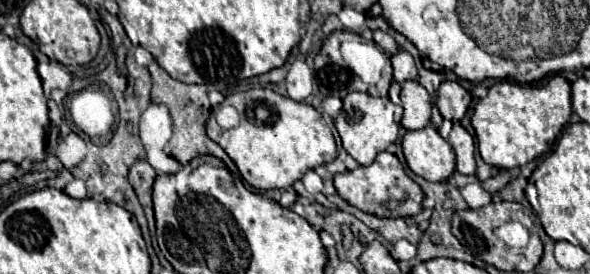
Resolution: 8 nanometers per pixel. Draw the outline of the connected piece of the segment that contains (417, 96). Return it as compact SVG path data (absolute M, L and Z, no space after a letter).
M392 81L389 89L389 98L394 103L402 103L404 115L402 115L402 127L408 131L424 129L430 123L430 109L432 109L432 97L418 81Z

